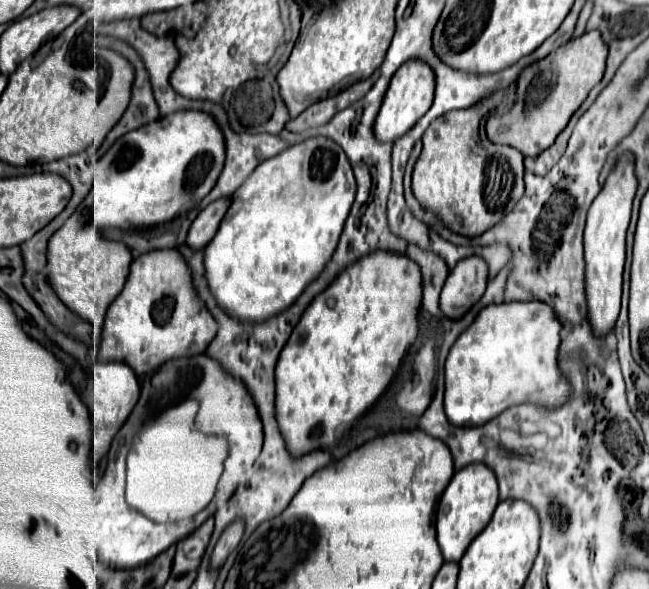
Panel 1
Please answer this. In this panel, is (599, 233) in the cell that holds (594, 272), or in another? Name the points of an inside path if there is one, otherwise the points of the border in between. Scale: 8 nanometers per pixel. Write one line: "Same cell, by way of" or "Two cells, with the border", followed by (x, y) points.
Same cell, by way of (595, 247)

